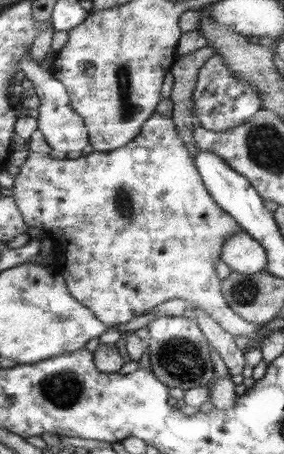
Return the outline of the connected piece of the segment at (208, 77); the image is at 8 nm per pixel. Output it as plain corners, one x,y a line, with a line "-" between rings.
218,54
212,55
200,68
198,83
193,95
195,119
202,128
214,134
230,131
244,125
262,109
263,100
256,93
256,87
236,79

